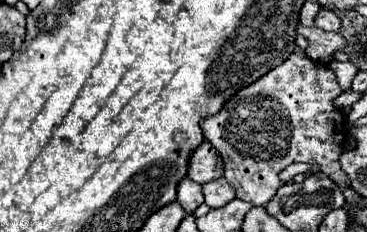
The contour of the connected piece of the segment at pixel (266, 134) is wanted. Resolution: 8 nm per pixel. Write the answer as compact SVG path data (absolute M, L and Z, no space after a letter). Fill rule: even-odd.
M296 50L286 62L276 66L276 70L270 70L252 86L240 90L240 94L236 94L228 102L228 106L220 110L220 114L202 122L204 138L220 152L224 160L224 178L228 180L228 184L232 184L240 200L252 202L254 206L266 206L276 190L282 186L278 174L294 162L316 164L340 188L350 186L350 178L340 168L340 154L347 140L347 121L342 119L342 112L334 106L336 96L340 96L340 84L332 68L314 62L306 56L304 50Z

